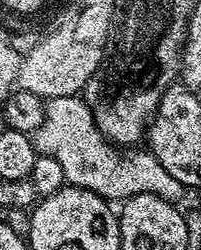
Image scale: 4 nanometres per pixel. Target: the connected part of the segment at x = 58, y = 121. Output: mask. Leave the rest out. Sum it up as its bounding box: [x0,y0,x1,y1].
[34,95,185,201]

